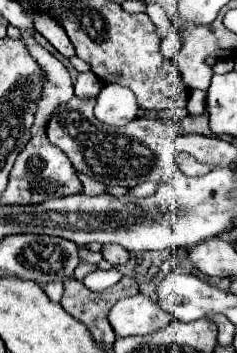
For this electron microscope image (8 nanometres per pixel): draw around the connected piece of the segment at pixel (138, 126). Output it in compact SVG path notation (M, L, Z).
M73 96L65 106L59 106L51 120L47 122L47 138L51 144L61 148L75 170L87 174L89 178L95 178L103 184L119 184L125 188L133 188L139 182L159 182L161 168L157 166L157 146L159 142L171 142L179 134L205 134L211 136L207 114L201 114L199 118L187 116L181 122L163 122L163 120L133 120L123 128L113 128L103 122L99 122L93 116L93 98L77 98Z

